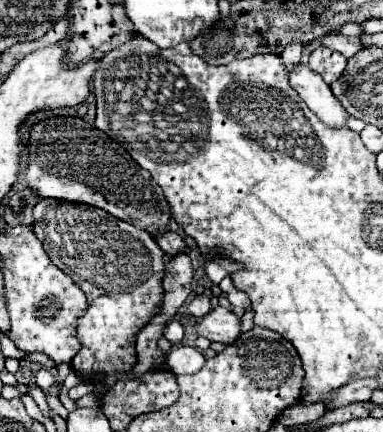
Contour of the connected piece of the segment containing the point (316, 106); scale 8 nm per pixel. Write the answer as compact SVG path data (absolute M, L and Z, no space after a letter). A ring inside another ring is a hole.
M297 67L289 73L289 83L327 127L345 127L349 113L341 109L341 103L335 99L331 87L321 79L321 75L313 73L309 67Z

